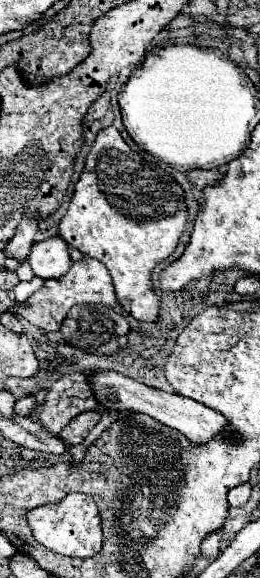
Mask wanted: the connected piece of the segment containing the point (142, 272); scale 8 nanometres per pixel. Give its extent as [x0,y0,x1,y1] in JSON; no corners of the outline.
[58,127,188,323]

